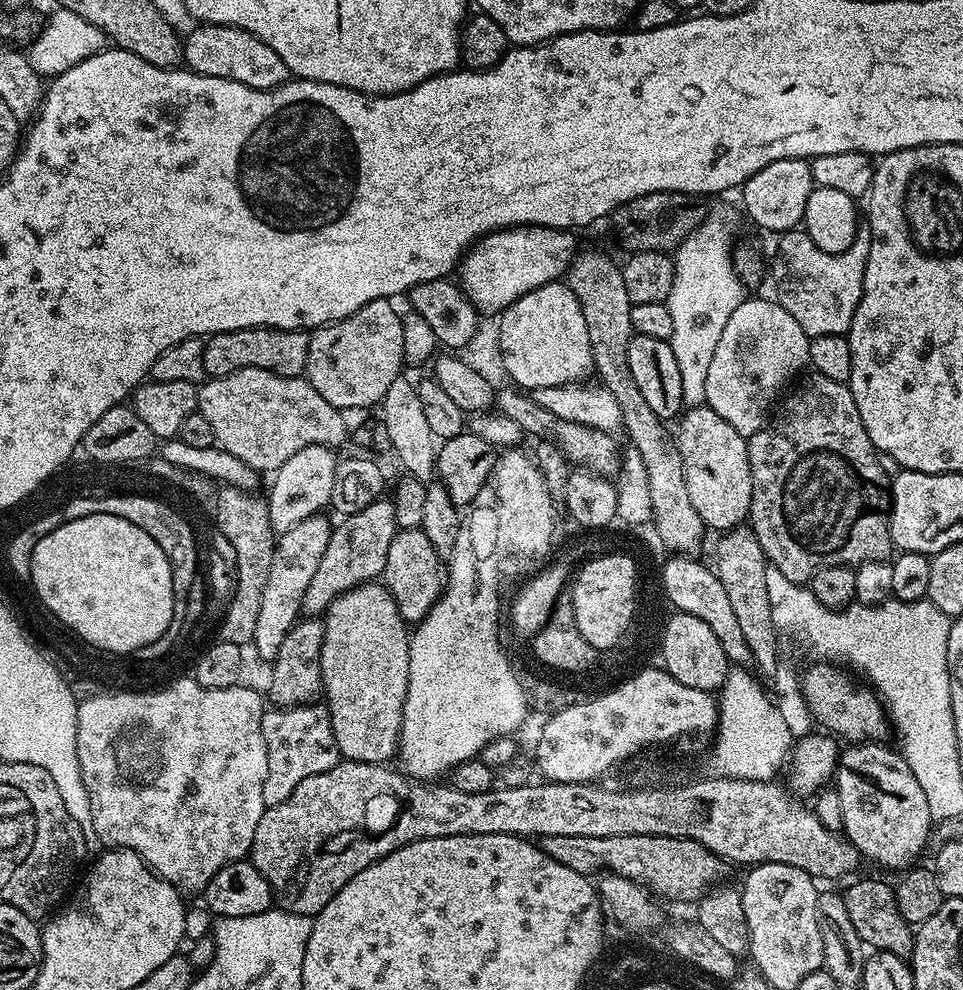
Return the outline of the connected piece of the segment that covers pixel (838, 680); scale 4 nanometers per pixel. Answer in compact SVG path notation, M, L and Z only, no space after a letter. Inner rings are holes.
M816 666L820 668L812 668L808 673L799 677L800 692L804 696L804 701L808 707L808 712L811 714L813 721L825 733L835 734L841 741L844 742L884 742L890 736L890 721L887 711L880 697L872 691L871 687L863 686L859 688L854 681L848 676L843 676L843 671L837 670L832 666Z

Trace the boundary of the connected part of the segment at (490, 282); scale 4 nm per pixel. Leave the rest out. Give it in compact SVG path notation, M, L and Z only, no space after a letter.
M522 224L518 228L501 228L498 232L483 236L465 252L463 260L458 265L459 283L481 313L499 314L514 302L518 302L518 298L522 298L522 294L530 294L530 290L534 290L538 286L555 284L567 273L573 258L578 255L576 236L577 233L572 230L547 228L533 224Z

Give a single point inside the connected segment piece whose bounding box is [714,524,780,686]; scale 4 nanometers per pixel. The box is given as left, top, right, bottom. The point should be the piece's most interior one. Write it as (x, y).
(740, 565)

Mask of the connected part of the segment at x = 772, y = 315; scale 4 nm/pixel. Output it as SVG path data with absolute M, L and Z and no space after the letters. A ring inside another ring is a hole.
M745 298L738 310L730 314L718 338L714 358L710 358L704 403L714 410L714 414L726 418L726 422L730 422L738 434L746 438L754 435L768 423L781 393L805 371L809 339L802 326L798 326L794 317L786 314L784 307L775 299Z

